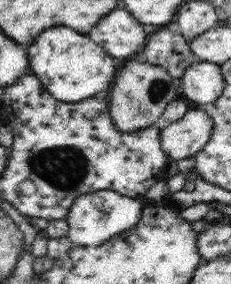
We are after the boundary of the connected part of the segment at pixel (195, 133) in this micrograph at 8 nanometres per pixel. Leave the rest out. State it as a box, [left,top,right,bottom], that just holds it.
[161,105,213,161]

